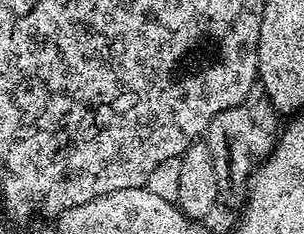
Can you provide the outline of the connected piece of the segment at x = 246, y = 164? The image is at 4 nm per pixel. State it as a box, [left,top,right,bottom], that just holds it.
[203,84,279,208]

